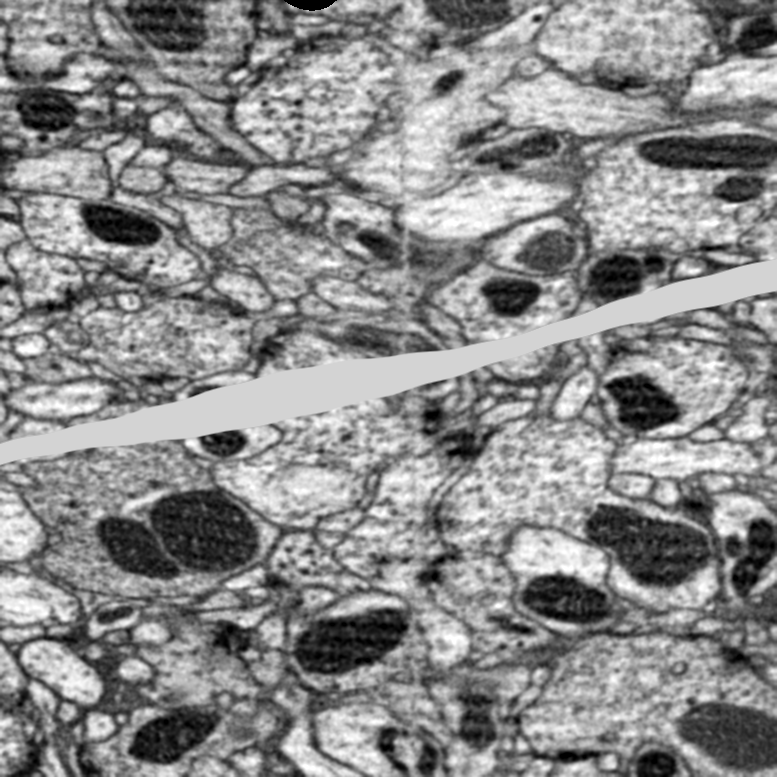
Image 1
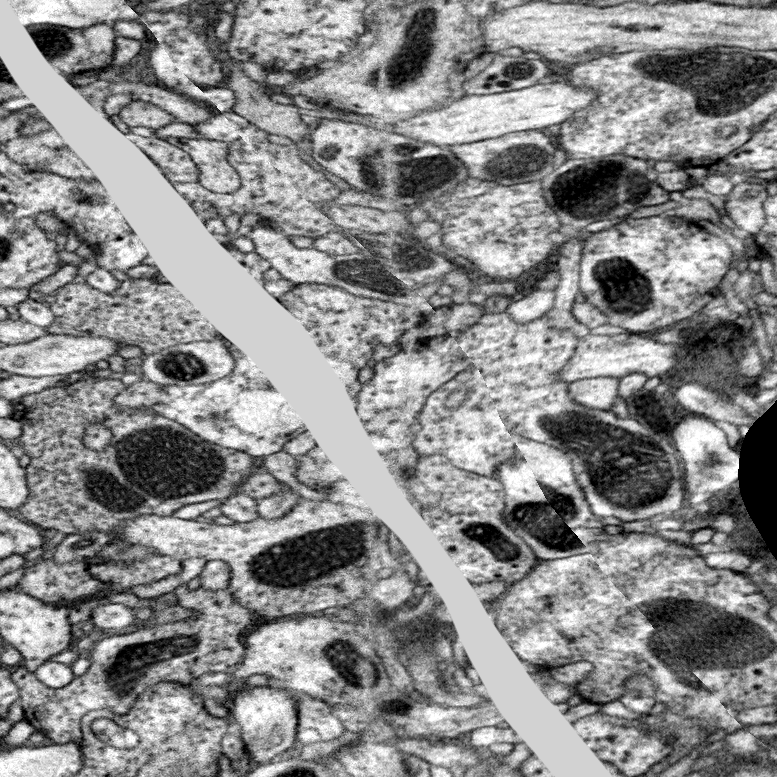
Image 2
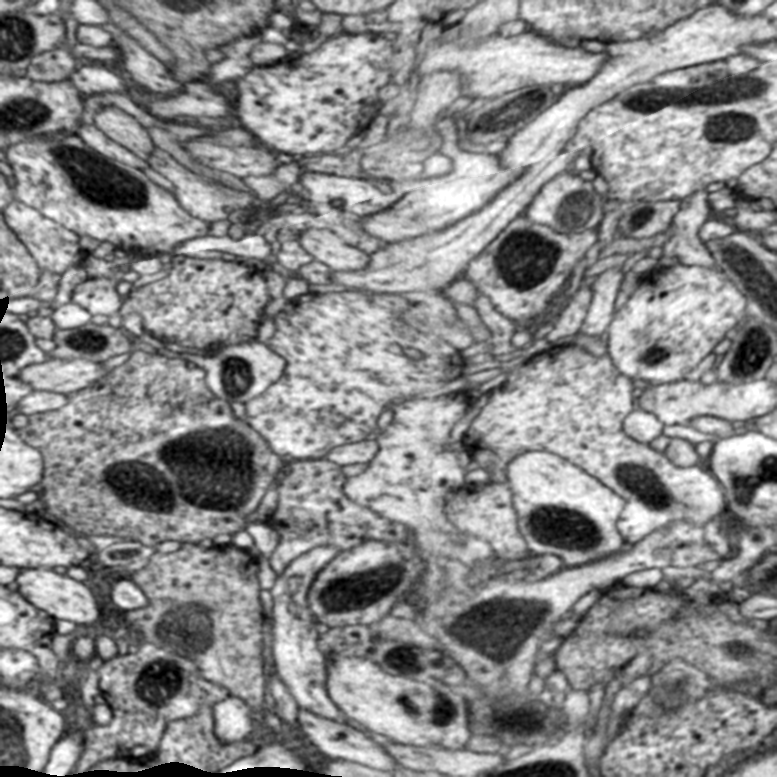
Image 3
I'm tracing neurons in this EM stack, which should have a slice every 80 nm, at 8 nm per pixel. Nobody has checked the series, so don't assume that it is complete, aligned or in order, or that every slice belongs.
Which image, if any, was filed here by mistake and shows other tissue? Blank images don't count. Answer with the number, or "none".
none

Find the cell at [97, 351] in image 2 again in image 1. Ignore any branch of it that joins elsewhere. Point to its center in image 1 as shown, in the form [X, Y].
[76, 399]

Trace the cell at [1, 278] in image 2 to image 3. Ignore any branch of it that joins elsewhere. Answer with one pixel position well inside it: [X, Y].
[51, 247]

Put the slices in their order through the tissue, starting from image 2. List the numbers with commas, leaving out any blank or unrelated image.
2, 1, 3

